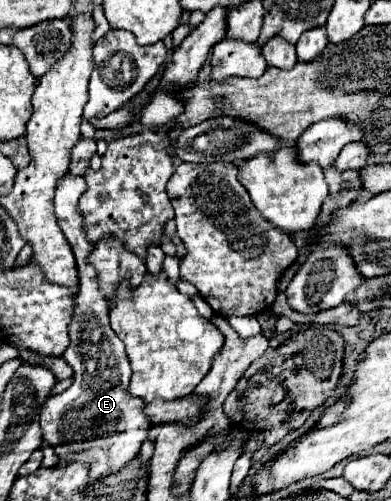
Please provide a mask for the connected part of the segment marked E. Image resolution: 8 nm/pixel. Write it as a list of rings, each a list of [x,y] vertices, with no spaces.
[[[66,172],[62,180],[56,184],[54,196],[54,212],[58,218],[58,226],[62,228],[66,240],[72,246],[78,264],[80,290],[74,308],[74,318],[70,324],[70,346],[64,352],[64,360],[74,370],[74,382],[62,394],[54,394],[42,406],[40,424],[44,442],[58,446],[66,442],[86,442],[96,440],[96,458],[92,454],[82,456],[82,462],[90,462],[90,484],[118,474],[128,462],[132,462],[142,442],[150,432],[150,418],[146,416],[146,400],[134,398],[128,392],[130,382],[130,362],[124,350],[122,340],[114,334],[108,324],[108,304],[102,300],[98,292],[98,284],[94,284],[94,268],[86,264],[86,252],[90,252],[92,244],[86,244],[86,236],[82,236],[82,216],[78,216],[78,196],[86,190],[86,182],[82,176],[72,176]]]

